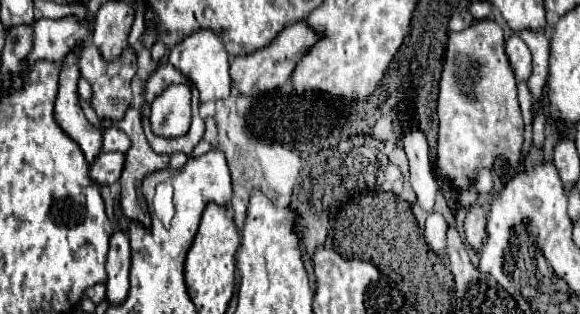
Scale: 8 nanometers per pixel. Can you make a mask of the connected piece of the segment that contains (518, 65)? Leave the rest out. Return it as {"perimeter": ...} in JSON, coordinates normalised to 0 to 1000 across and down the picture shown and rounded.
{"perimeter":[[[883,108],[872,127],[872,178],[876,197],[890,236],[890,255],[910,255],[917,236],[917,172],[910,159],[910,146],[893,121],[893,108]]]}

